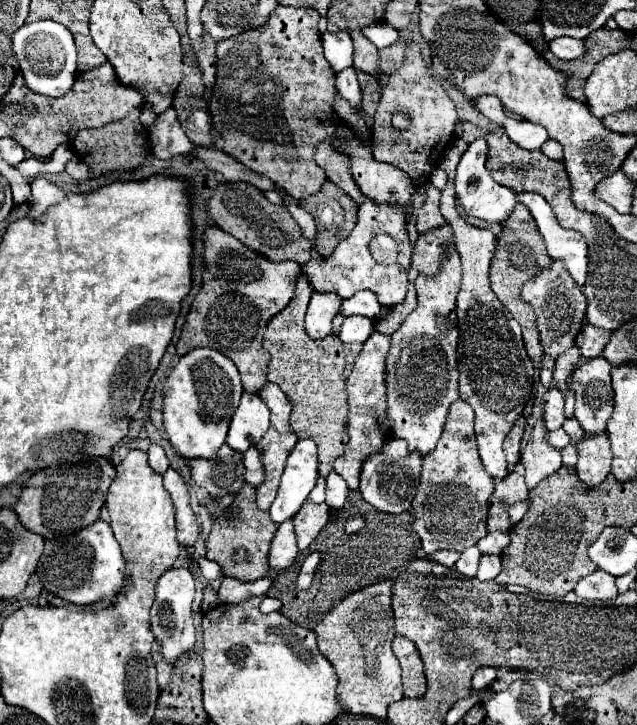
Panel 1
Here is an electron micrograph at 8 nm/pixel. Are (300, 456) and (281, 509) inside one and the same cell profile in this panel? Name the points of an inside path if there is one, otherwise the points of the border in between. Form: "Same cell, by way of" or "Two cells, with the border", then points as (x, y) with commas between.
Same cell, by way of (300, 480)

